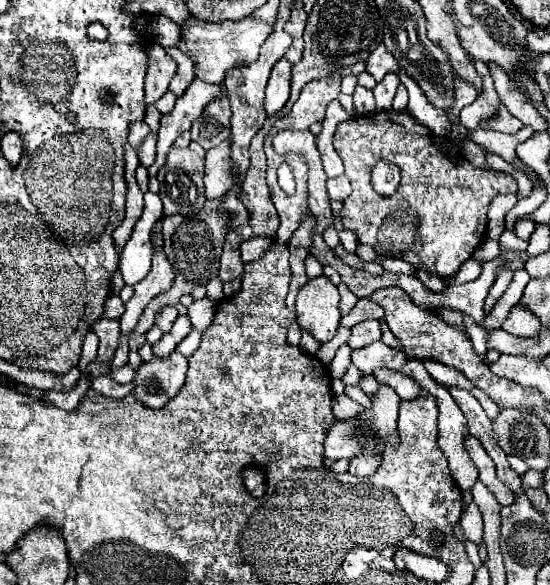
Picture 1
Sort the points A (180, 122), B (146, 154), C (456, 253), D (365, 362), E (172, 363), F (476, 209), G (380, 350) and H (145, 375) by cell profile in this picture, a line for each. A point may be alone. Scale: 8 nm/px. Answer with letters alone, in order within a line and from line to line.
A
B
C F
D G
E H

